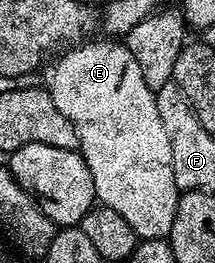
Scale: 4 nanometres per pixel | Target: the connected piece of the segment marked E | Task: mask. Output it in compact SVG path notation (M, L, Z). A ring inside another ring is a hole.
M101 39L65 51L54 68L48 91L58 112L66 116L78 132L79 151L94 179L97 201L118 212L134 228L139 239L165 239L173 227L180 191L174 182L170 140L158 113L155 91L146 84L138 60L125 43Z

